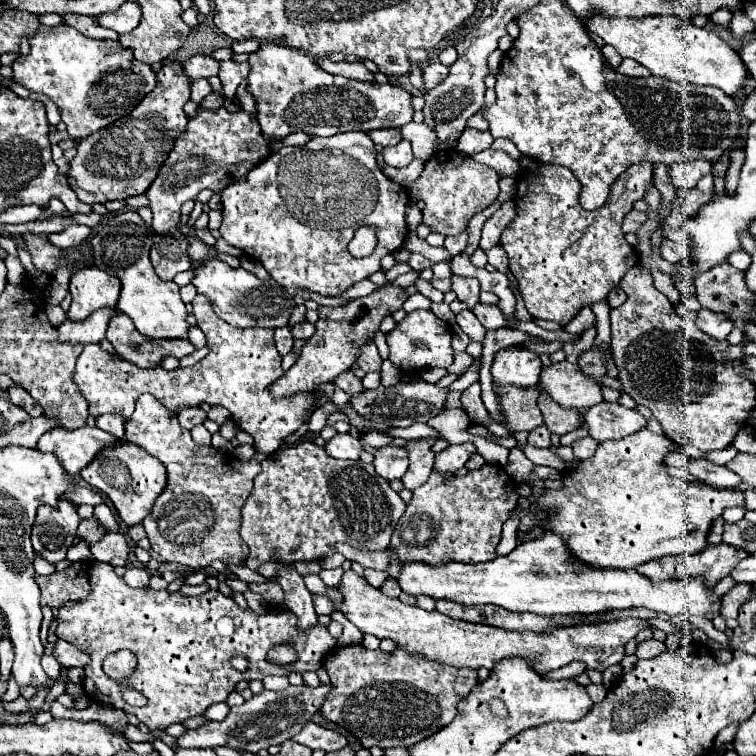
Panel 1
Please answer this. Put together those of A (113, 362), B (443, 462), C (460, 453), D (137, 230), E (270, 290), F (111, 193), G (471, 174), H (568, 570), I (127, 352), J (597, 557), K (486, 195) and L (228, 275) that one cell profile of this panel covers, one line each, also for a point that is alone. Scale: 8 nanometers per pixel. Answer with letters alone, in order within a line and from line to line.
A
B C
D
E L
F
G K
H
I
J

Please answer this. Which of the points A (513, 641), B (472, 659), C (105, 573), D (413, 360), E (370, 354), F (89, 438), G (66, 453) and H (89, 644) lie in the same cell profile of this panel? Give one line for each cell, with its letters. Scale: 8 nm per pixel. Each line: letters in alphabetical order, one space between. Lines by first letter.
A B
C H
D
E
F G

